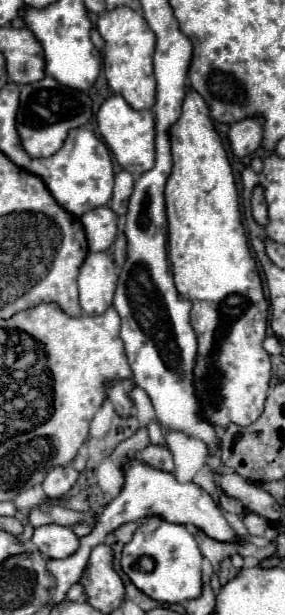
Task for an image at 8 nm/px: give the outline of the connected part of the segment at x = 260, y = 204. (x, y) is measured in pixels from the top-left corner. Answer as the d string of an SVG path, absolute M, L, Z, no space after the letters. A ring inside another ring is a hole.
M256 186L252 192L251 206L252 215L255 221L259 225L263 226L267 224L267 204L263 194L263 188L261 186Z

